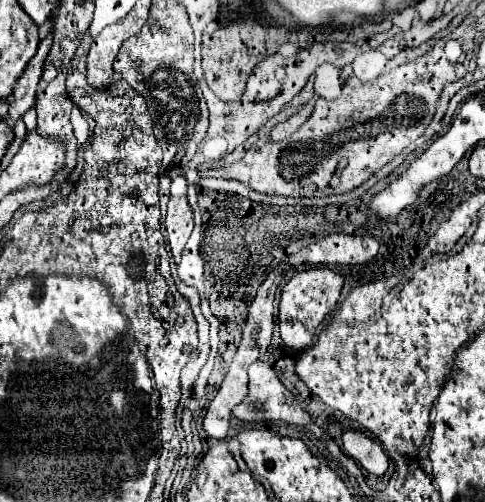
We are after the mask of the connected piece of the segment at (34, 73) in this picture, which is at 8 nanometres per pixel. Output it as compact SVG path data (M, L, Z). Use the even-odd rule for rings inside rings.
M52 29L50 33L40 41L38 45L38 51L36 55L32 57L32 61L28 63L28 67L24 69L22 77L16 81L16 89L12 93L12 99L10 99L10 121L14 123L16 119L20 119L30 107L34 107L34 101L36 101L36 85L42 77L42 71L44 71L44 61L48 57L48 51L52 47Z

